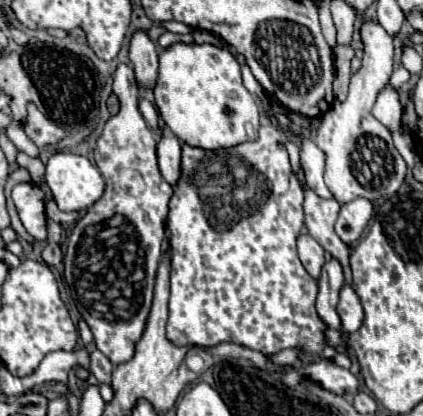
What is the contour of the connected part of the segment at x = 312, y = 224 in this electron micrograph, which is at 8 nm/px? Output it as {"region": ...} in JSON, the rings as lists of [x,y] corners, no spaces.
{"region":[[[300,169],[298,179],[304,187],[304,225],[308,227],[308,233],[324,247],[324,251],[328,251],[332,257],[336,257],[342,265],[345,283],[352,285],[352,271],[348,265],[348,257],[350,257],[350,249],[342,243],[342,239],[334,233],[334,221],[338,217],[340,205],[330,199],[332,205],[328,205],[328,201],[320,199],[304,181],[304,171]]]}

